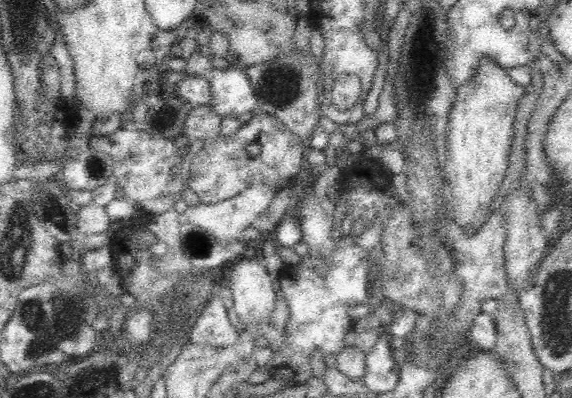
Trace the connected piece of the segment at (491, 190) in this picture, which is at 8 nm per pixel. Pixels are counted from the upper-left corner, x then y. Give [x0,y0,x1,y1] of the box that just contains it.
[444,59,527,230]

